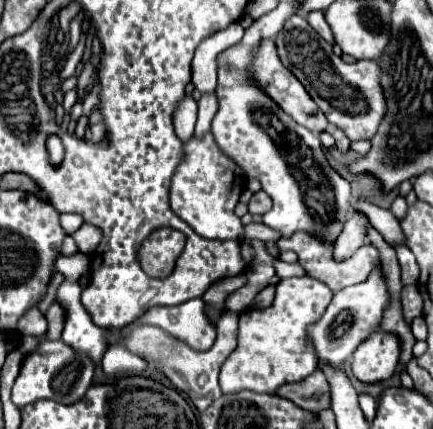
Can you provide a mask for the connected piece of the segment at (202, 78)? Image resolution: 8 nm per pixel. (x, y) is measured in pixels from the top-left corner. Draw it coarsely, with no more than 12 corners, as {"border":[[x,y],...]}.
{"border":[[243,26],[205,38],[193,56],[195,88],[217,88],[217,56],[241,42]]}

